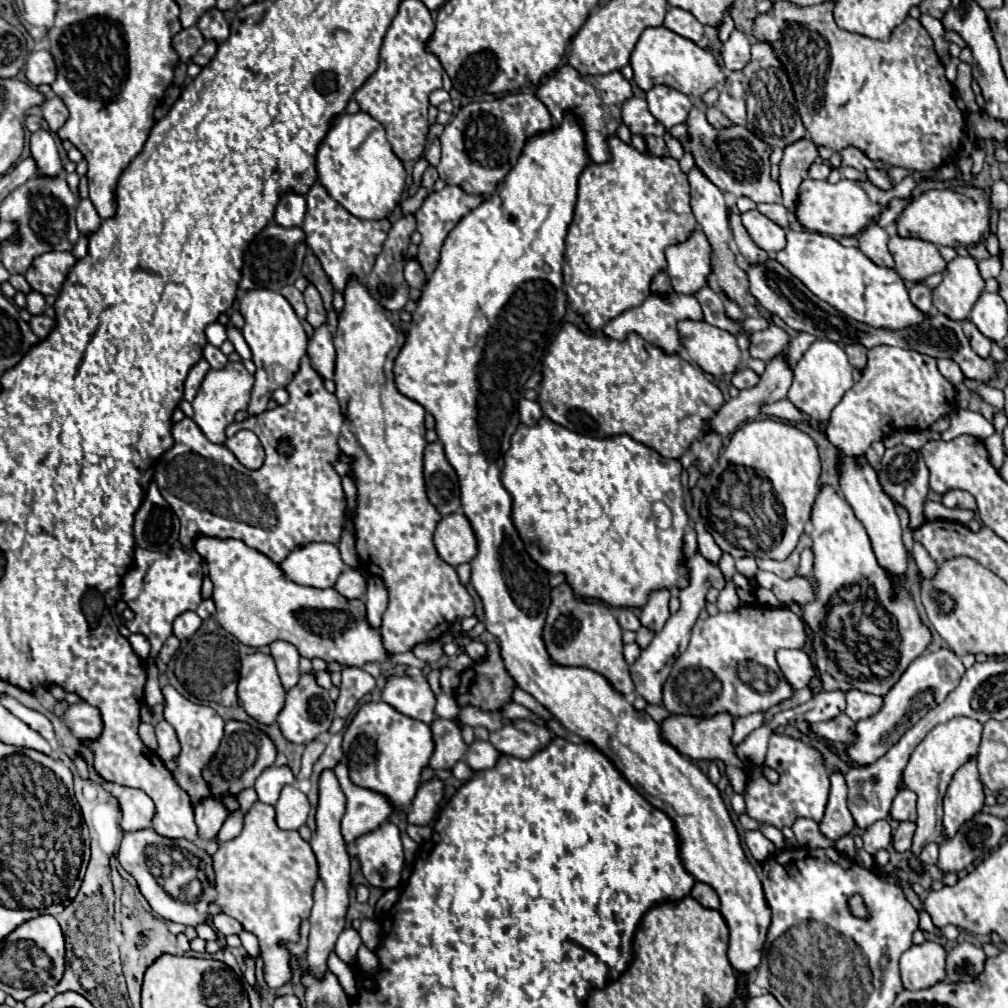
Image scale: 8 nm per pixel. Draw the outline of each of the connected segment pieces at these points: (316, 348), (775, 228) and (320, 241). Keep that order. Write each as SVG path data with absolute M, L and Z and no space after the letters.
M326 325L318 327L316 333L314 333L314 337L310 339L308 357L312 361L312 367L320 373L320 377L324 377L324 379L332 379L334 377L336 351L334 351L332 335L330 335L330 331L328 331Z
M758 209L742 213L742 223L748 229L752 241L760 249L764 249L768 255L774 255L780 249L784 249L786 231L780 225L776 225L774 221L770 221L768 217L764 217L762 213L758 213Z
M316 181L312 189L306 195L308 211L302 225L302 231L306 235L306 243L310 251L320 259L326 275L330 277L330 283L334 289L344 291L346 281L350 275L368 275L372 271L372 265L382 251L382 243L390 231L390 221L364 221L348 213L340 203L336 203L328 191Z

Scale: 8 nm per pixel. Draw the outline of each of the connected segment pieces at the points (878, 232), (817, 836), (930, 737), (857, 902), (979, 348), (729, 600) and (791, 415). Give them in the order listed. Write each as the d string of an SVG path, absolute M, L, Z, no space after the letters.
M870 223L860 235L858 235L858 241L860 241L860 251L870 259L874 261L876 265L880 267L890 267L894 269L894 259L886 247L888 243L888 233L878 227L876 223Z
M800 817L800 821L796 821L796 825L790 827L796 835L796 841L800 847L834 847L834 843L830 843L818 829L818 823L808 819L808 817Z
M954 717L942 725L936 725L932 731L928 731L922 743L912 751L908 765L904 769L906 787L918 795L918 819L916 819L916 833L914 833L912 859L910 859L912 869L920 869L918 853L922 851L922 847L940 837L942 797L956 769L978 753L980 737L982 737L982 723L978 723L976 719L968 719L968 717Z
M852 895L852 897L850 897L848 909L850 909L850 913L852 913L854 917L860 917L860 919L866 919L866 917L868 917L868 909L866 909L866 905L864 905L864 901L862 901L860 895Z
M968 319L962 321L962 327L964 327L964 333L966 333L966 337L968 337L972 349L974 349L980 357L988 357L988 355L990 355L990 345L992 345L992 343L990 343Z
M730 579L726 581L726 587L720 591L716 605L720 611L734 611L738 607L738 595L736 595L734 583Z
M780 399L780 401L772 403L772 405L764 405L762 407L762 415L774 415L774 417L786 419L790 423L808 423L804 419L804 415L788 399Z

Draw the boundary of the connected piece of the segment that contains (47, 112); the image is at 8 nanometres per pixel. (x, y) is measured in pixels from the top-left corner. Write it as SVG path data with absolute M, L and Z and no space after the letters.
M50 97L46 99L46 103L42 105L42 117L46 119L50 131L58 131L66 121L68 121L68 109L62 103L60 97Z

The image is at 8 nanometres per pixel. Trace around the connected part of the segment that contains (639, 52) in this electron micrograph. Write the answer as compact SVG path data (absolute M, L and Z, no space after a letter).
M664 25L644 29L644 33L640 35L640 39L632 51L630 65L634 69L634 81L644 91L648 91L656 85L666 85L688 97L700 97L708 89L724 85L724 81L726 81L726 75L724 75L722 67L718 65L714 53L698 47L694 41L690 41L686 37L680 37L678 33L666 29Z

